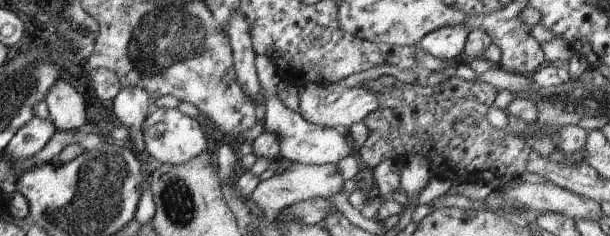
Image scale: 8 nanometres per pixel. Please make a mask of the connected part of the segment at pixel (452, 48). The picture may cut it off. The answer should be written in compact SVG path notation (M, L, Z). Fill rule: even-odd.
M463 24L444 26L425 35L417 45L422 53L451 62L462 54L469 31L467 25Z

